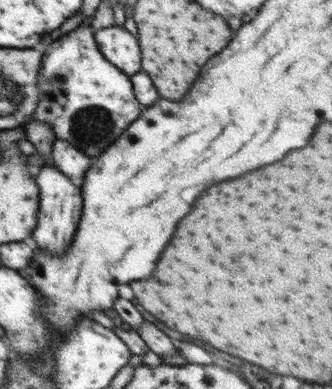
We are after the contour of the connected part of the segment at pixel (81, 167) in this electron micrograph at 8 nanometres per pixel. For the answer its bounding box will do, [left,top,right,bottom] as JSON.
[50,139,92,186]

